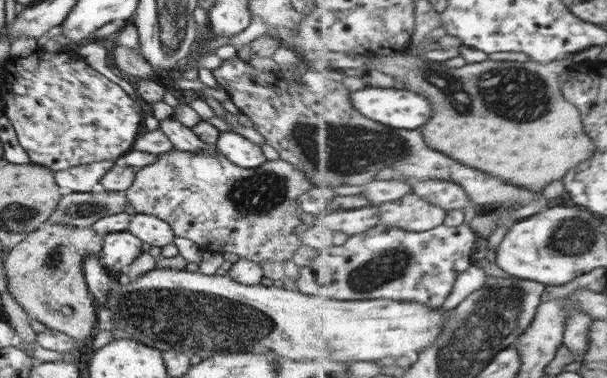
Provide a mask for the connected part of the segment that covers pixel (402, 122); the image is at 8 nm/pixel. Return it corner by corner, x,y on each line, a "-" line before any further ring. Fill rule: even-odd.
364,88
351,94
351,101
367,118
403,131
420,129
432,116
430,102
408,90

